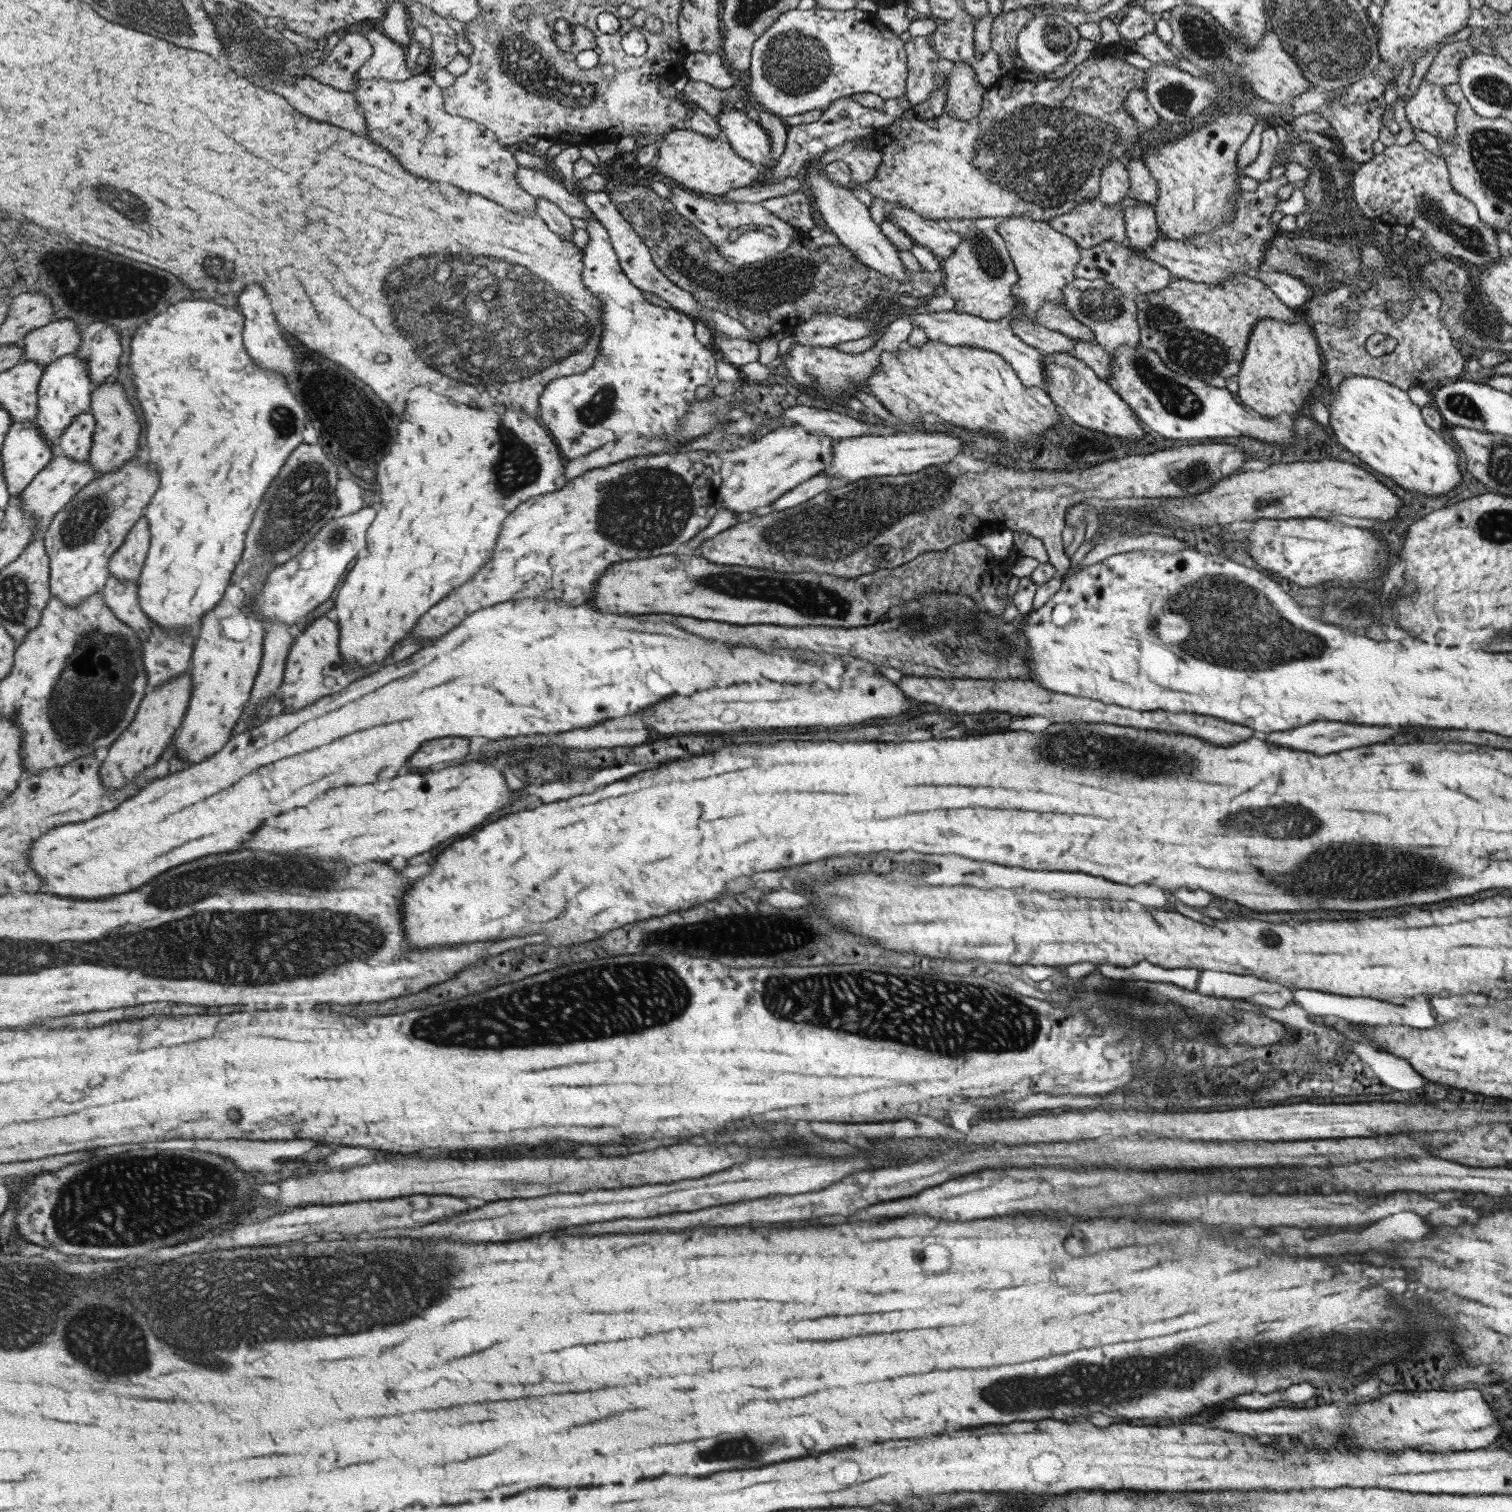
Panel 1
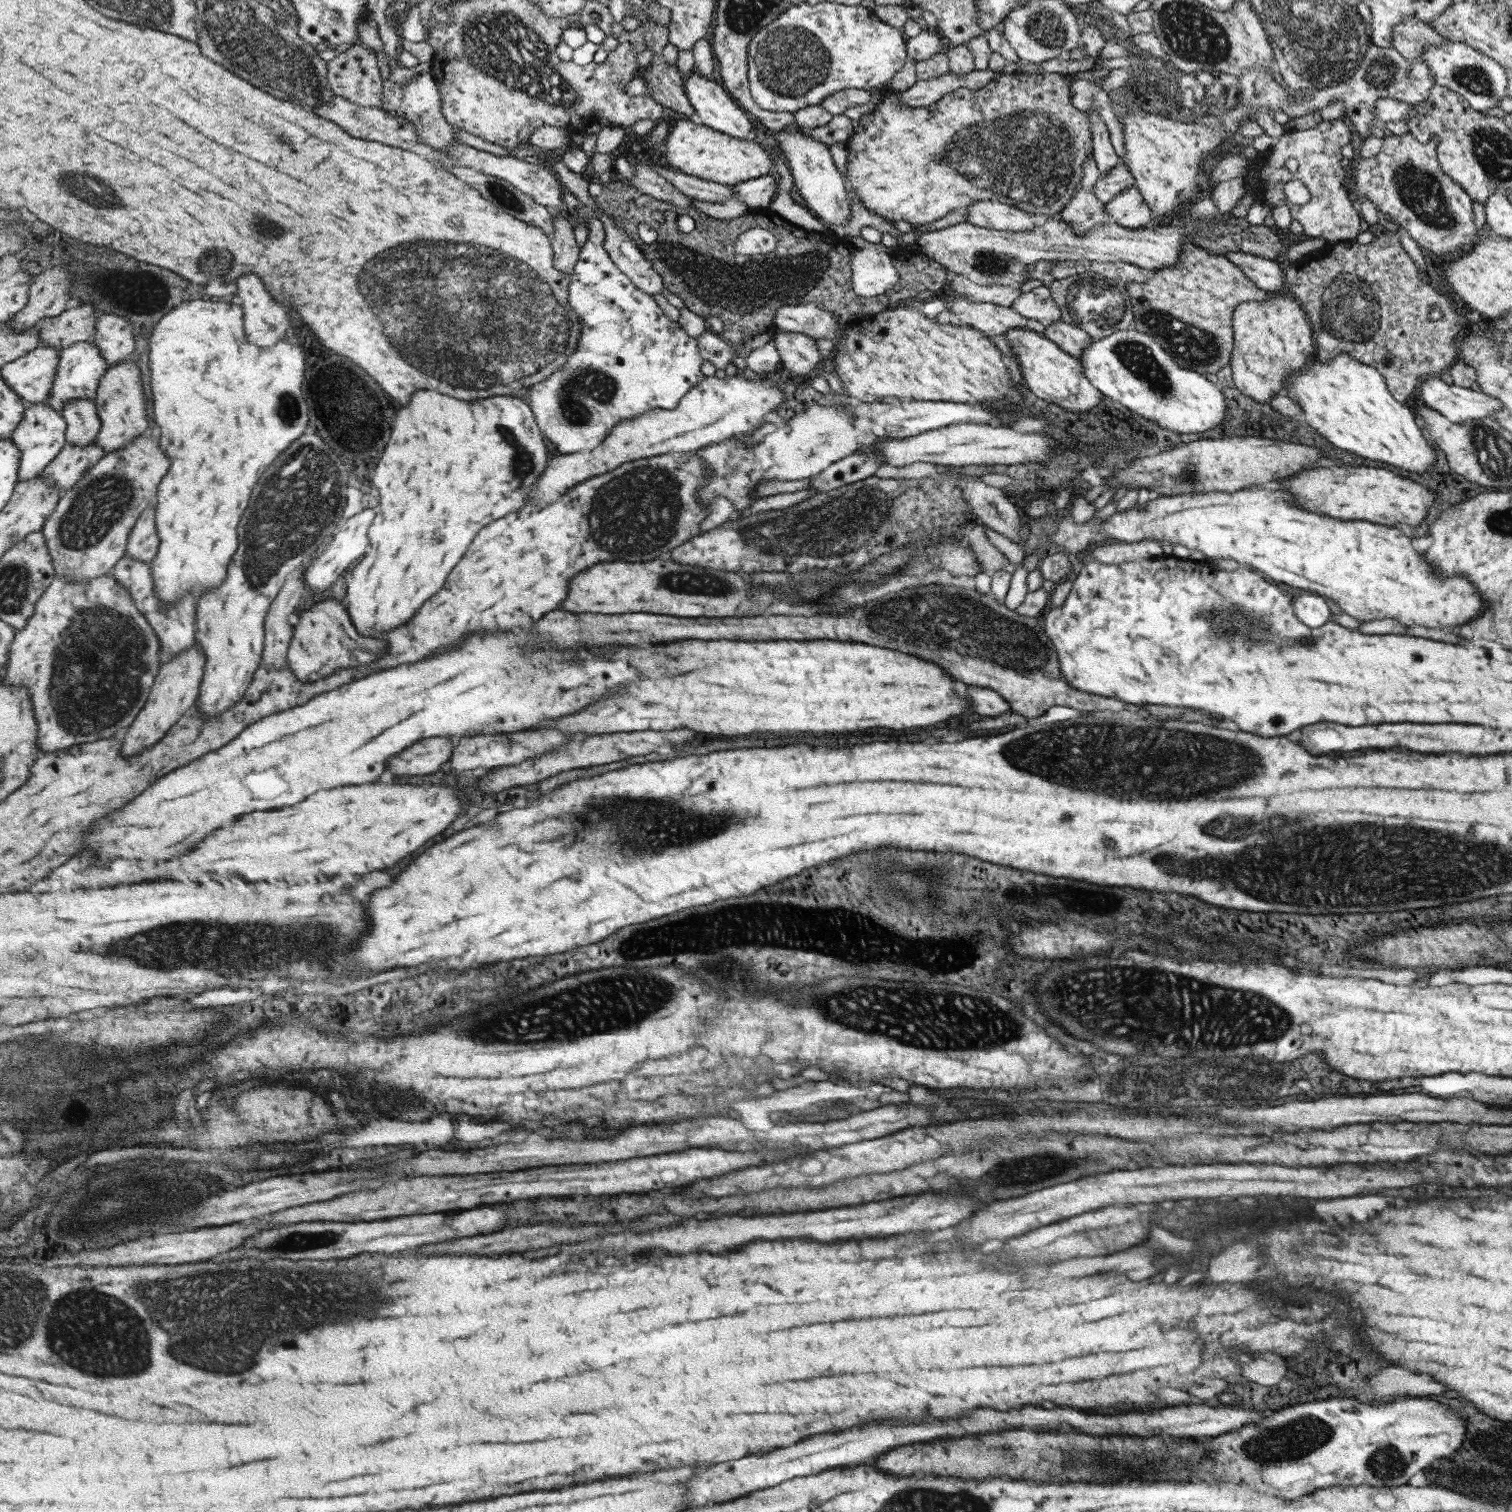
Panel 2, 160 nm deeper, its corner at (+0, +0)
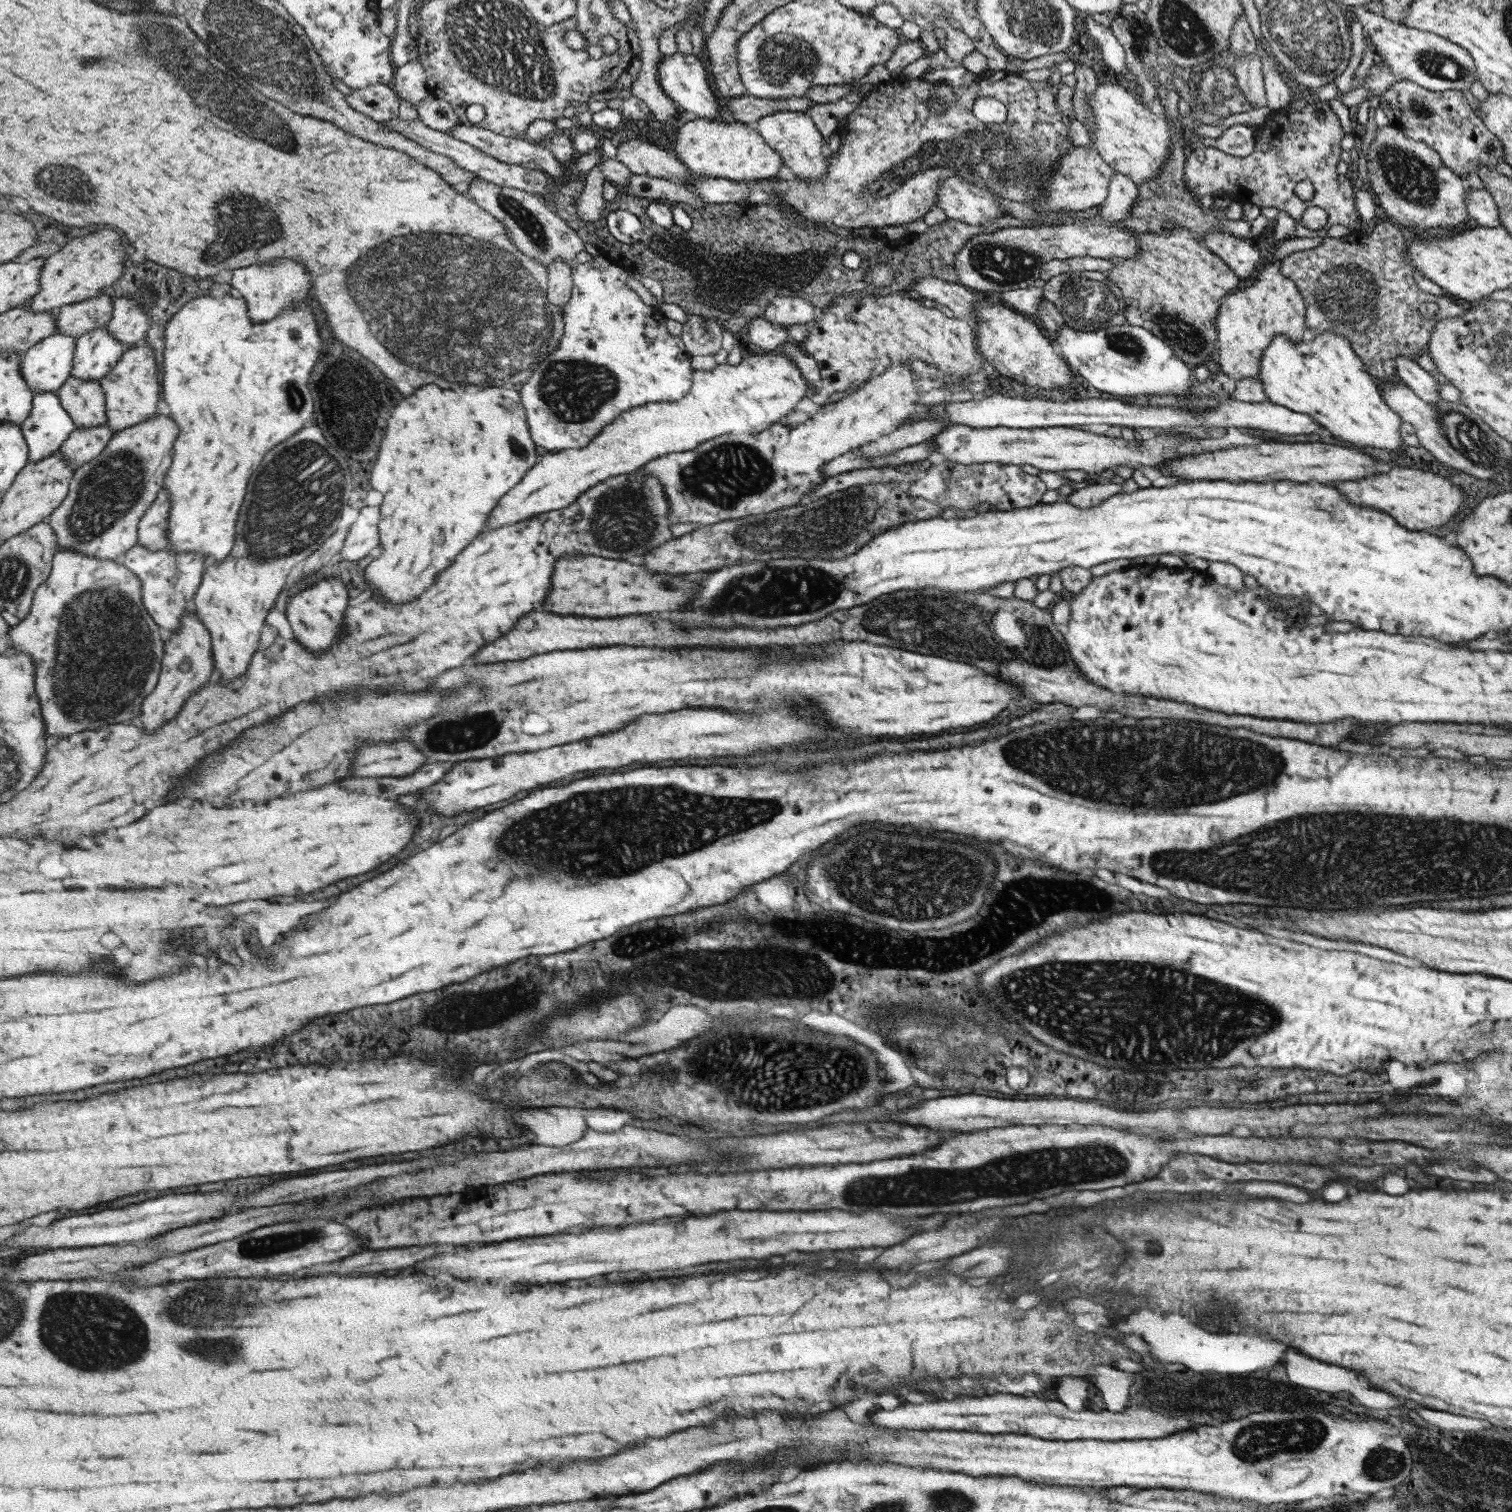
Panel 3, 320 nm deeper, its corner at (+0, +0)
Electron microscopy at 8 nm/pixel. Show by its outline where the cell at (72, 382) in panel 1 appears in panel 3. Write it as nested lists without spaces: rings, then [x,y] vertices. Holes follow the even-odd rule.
[[[107,326],[96,328],[93,332],[76,339],[76,364],[73,366],[73,378],[85,380],[105,379],[126,352],[113,334],[109,334]]]

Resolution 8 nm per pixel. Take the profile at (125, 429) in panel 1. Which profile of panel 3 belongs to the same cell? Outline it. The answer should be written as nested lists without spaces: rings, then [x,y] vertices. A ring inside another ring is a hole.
[[[140,344],[124,353],[117,367],[101,379],[107,400],[107,424],[114,430],[114,433],[135,427],[136,424],[144,423],[153,418],[153,414],[159,410],[161,398],[161,382],[155,362],[155,352],[151,344]]]

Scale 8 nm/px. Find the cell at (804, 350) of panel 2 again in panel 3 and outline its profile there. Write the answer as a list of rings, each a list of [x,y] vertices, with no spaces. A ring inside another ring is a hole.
[[[757,317],[748,324],[742,340],[754,344],[764,351],[777,352],[783,344],[793,344],[785,327],[770,323],[763,317]]]

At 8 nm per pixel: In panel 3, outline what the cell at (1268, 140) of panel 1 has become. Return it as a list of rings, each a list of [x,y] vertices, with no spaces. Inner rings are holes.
[[[1259,51],[1235,58],[1233,75],[1251,108],[1266,106]]]

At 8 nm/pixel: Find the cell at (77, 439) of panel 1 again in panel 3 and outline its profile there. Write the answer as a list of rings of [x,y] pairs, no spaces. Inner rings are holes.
[[[70,377],[57,391],[61,404],[76,421],[76,428],[108,422],[106,394],[101,381]]]

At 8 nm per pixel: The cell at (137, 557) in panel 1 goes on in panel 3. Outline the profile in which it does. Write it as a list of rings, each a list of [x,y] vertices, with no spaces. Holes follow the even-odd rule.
[[[169,489],[160,492],[153,506],[140,522],[139,545],[152,551],[163,550],[170,544],[170,516],[173,508]]]

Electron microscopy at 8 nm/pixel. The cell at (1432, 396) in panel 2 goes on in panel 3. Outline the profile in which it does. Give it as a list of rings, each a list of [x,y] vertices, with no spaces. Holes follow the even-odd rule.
[[[1397,355],[1395,363],[1397,363],[1395,364],[1397,380],[1407,386],[1407,388],[1410,388],[1423,402],[1427,402],[1427,404],[1445,402],[1439,397],[1437,392],[1436,386],[1438,382],[1429,373],[1422,370],[1415,360]]]

